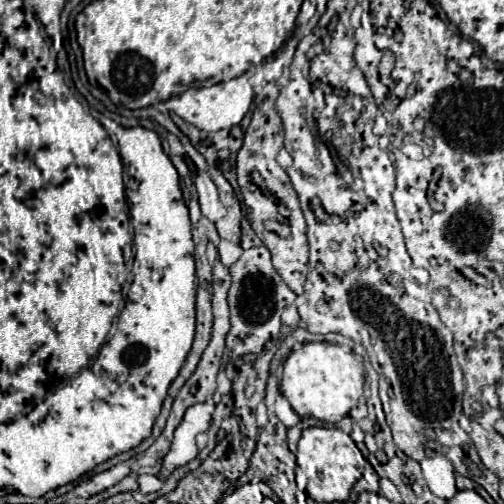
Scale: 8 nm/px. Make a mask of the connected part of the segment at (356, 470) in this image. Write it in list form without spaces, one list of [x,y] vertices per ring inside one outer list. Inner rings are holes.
[[[306,428],[298,442],[298,466],[308,476],[308,494],[316,502],[346,502],[352,486],[362,478],[366,460],[354,440],[340,428]]]

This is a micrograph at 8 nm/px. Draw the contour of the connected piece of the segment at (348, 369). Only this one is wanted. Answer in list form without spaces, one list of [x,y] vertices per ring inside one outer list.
[[[304,344],[286,358],[280,390],[296,414],[336,424],[348,416],[364,392],[364,366],[352,352],[346,352],[338,344]]]

